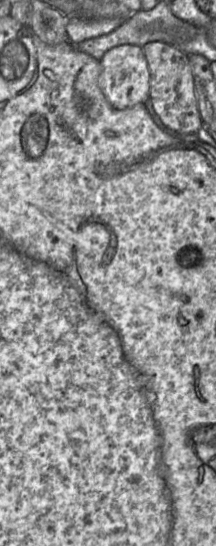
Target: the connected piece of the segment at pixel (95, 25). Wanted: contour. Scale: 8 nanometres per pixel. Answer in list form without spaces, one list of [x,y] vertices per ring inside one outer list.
[[[68,18],[66,31],[69,40],[77,46],[85,40],[96,38],[112,32],[120,27],[125,18],[108,18],[87,20],[82,18]]]

